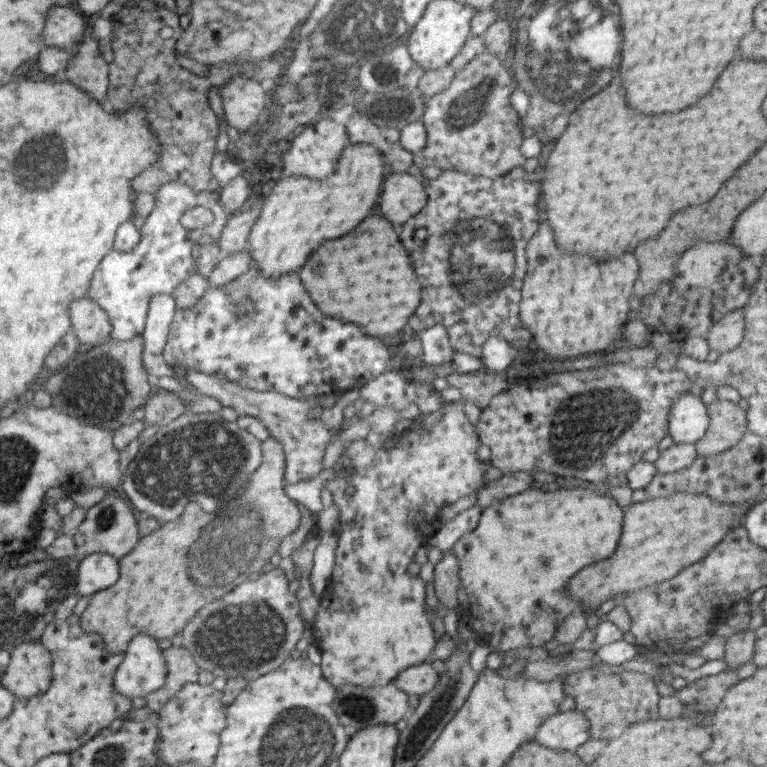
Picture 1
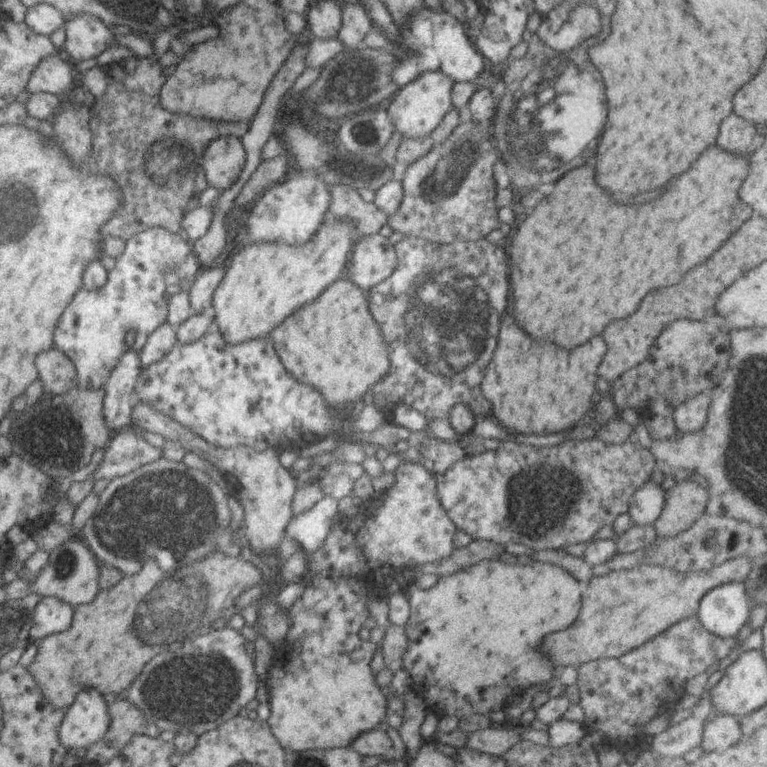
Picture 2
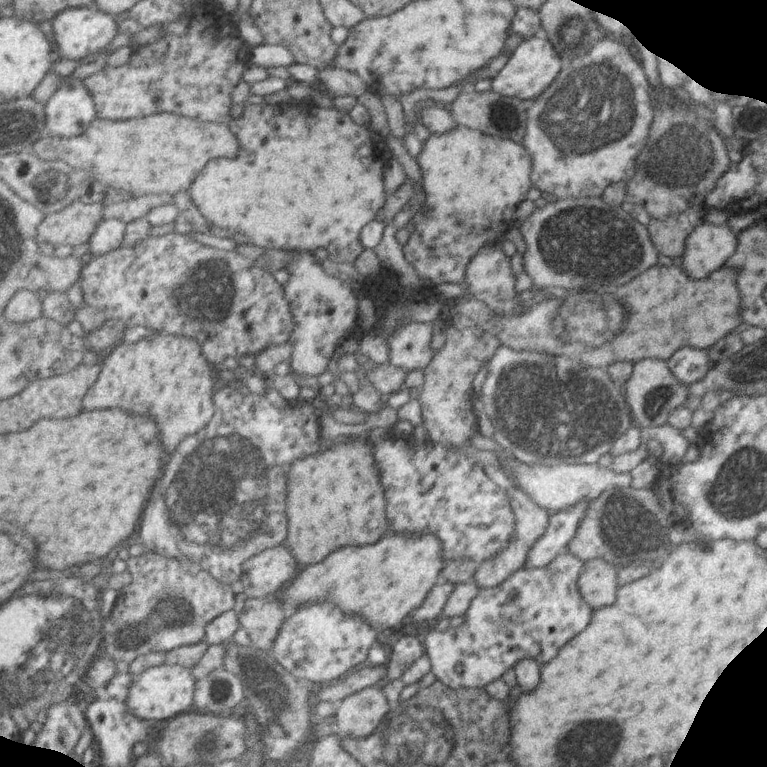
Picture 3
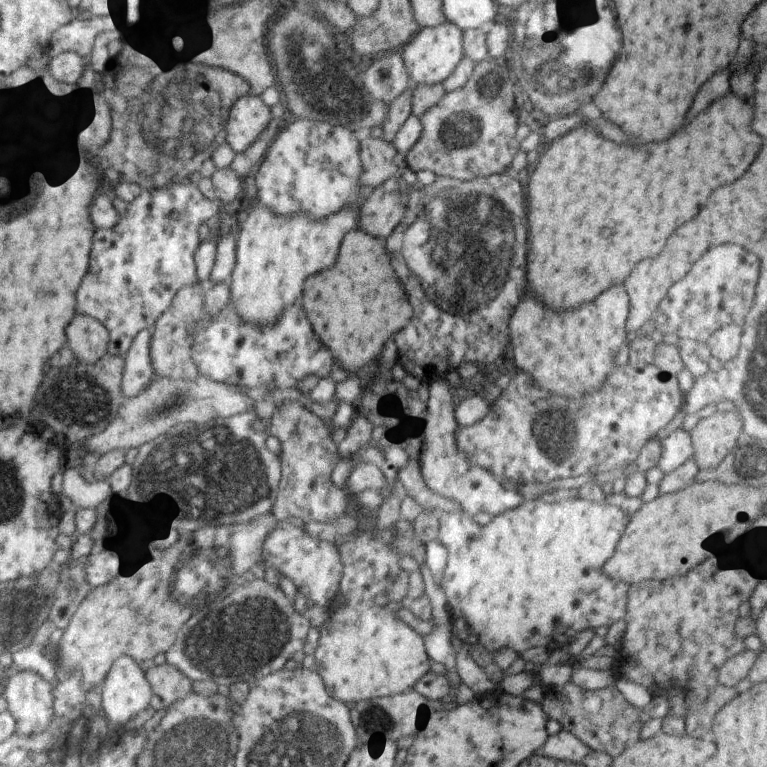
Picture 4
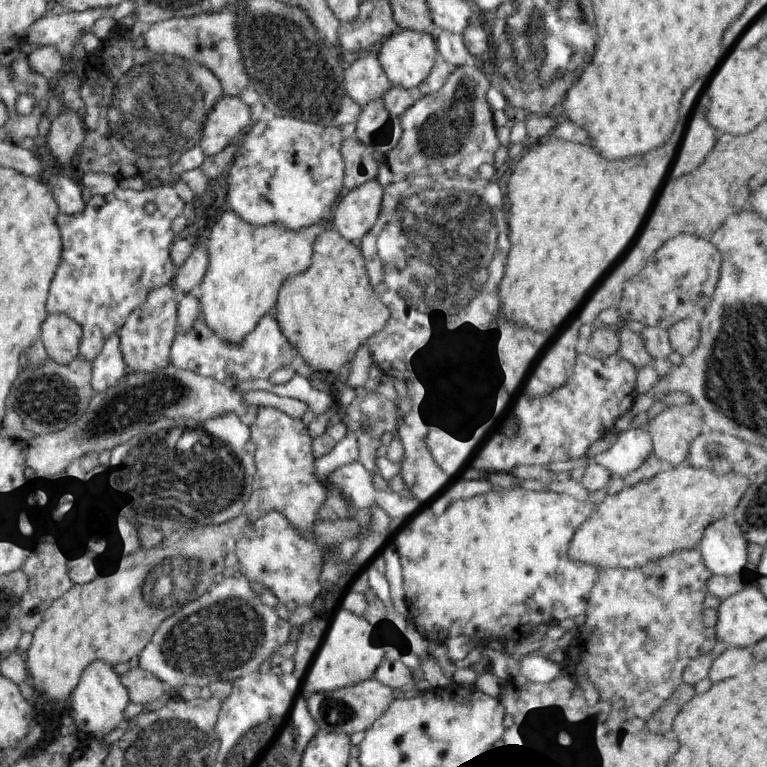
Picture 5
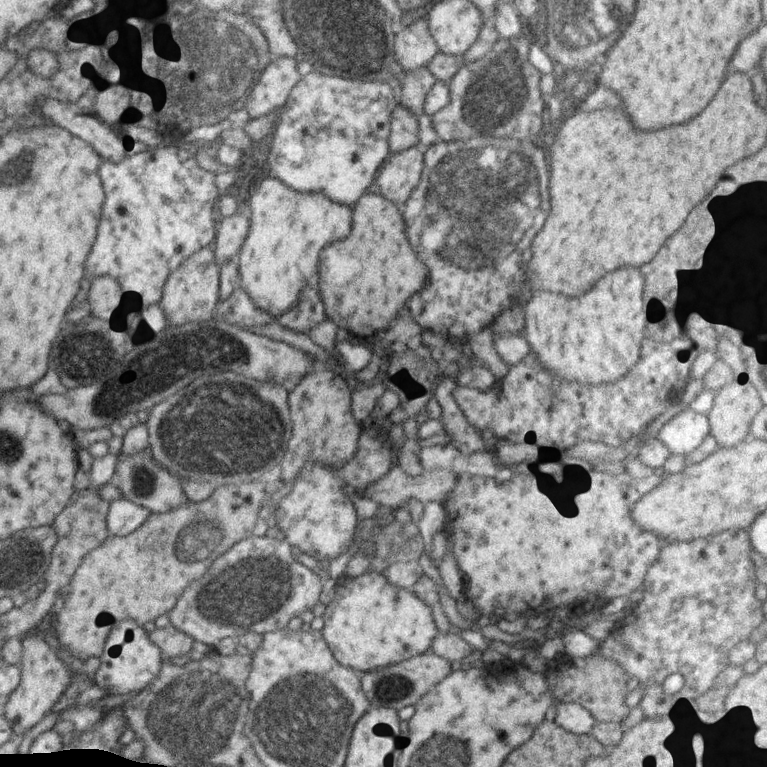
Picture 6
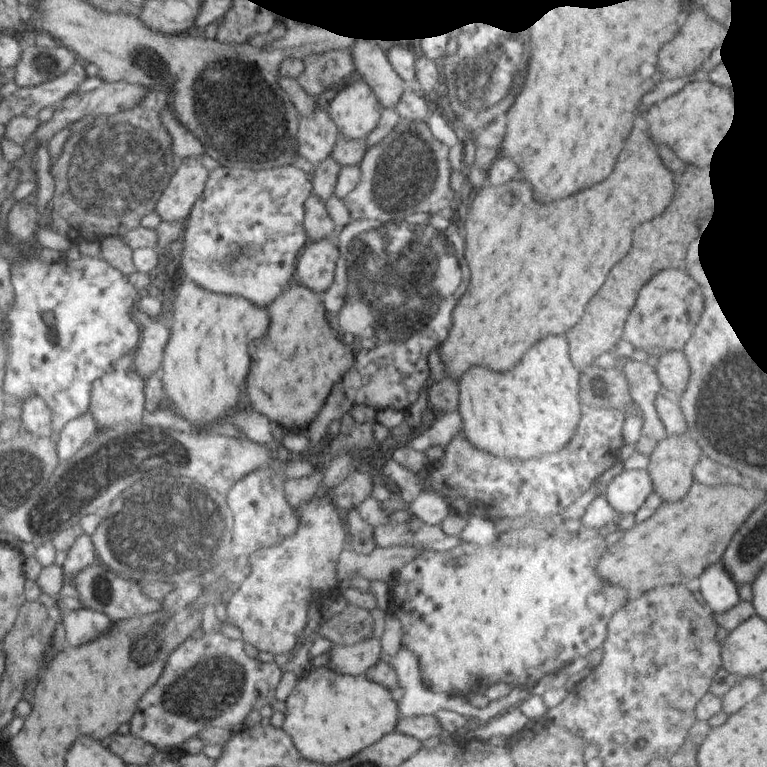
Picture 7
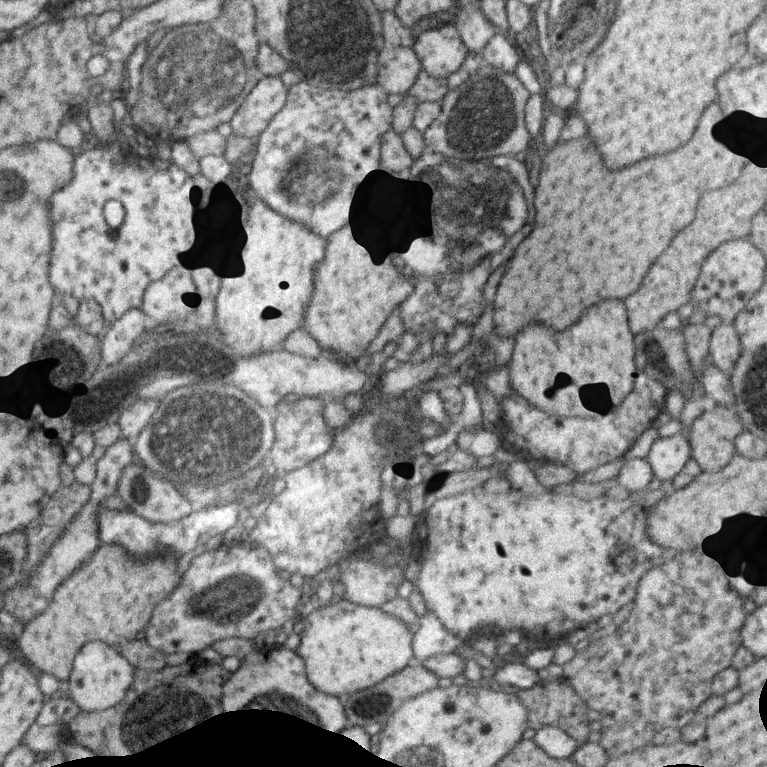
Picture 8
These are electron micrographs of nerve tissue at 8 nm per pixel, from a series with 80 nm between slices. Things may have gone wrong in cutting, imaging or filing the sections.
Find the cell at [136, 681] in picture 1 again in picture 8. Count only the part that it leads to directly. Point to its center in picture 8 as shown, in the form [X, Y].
[100, 678]

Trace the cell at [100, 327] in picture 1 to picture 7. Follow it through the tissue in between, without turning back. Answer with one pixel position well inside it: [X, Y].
[37, 417]

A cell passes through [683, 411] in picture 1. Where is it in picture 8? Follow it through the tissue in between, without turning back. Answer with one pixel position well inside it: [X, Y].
[667, 456]

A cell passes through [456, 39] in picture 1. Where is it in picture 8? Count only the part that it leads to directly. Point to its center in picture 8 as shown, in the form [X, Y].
[440, 52]

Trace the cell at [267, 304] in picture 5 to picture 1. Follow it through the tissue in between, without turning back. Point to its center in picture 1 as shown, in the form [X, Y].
[300, 213]

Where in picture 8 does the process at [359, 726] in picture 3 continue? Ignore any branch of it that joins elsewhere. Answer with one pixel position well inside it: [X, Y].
[267, 101]

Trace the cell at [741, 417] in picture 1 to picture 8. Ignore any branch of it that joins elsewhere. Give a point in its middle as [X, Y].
[712, 442]

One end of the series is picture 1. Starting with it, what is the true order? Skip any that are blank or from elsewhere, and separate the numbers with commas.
1, 2, 3, 4, 5, 6, 7, 8

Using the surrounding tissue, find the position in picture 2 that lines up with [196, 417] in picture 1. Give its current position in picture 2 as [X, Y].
[160, 467]

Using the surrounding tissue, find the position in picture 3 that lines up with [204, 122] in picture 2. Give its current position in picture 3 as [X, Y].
[364, 764]

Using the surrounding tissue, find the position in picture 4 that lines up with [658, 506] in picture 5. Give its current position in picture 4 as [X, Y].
[697, 515]

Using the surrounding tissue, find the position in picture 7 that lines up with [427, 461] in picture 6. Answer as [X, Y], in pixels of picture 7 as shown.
[373, 541]

